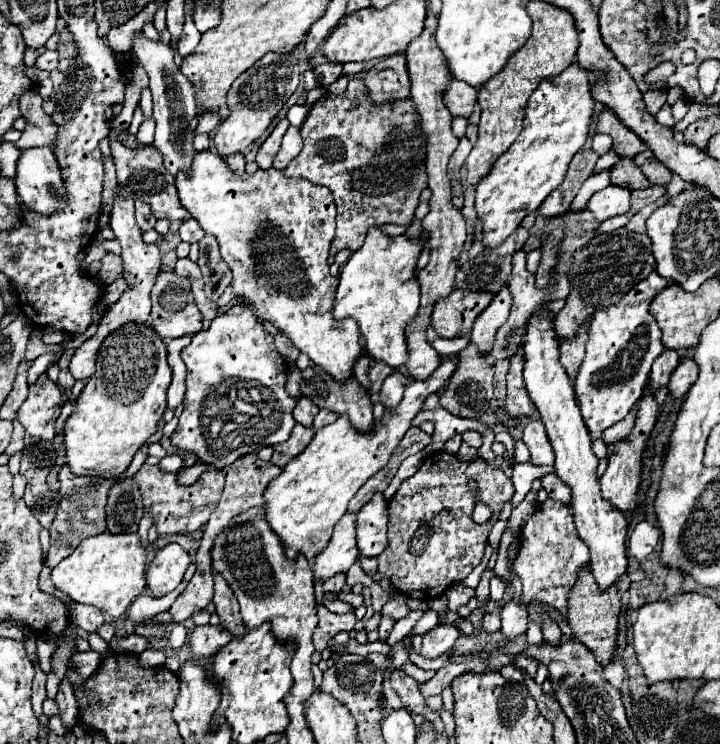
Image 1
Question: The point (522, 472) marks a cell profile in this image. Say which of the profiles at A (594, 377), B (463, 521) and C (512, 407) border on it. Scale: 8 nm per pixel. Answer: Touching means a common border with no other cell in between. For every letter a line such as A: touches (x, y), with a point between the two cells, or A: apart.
A: apart
B: touches (513, 487)
C: apart

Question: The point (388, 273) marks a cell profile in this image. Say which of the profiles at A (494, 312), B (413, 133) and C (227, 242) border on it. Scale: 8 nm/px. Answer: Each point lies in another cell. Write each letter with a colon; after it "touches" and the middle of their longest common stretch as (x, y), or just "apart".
A: apart
B: touches (364, 239)
C: touches (346, 318)

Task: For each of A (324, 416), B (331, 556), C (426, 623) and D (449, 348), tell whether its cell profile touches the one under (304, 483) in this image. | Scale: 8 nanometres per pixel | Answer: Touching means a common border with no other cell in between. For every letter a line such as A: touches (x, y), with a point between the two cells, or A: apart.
A: touches (327, 424)
B: touches (330, 536)
C: apart
D: touches (448, 355)

